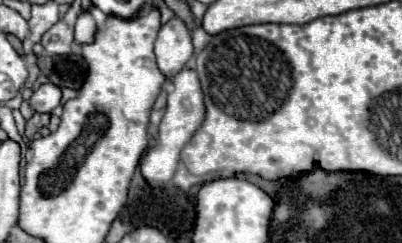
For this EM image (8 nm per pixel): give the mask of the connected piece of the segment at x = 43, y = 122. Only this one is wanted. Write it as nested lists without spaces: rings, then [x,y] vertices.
[[[34,113],[34,117],[26,123],[26,135],[34,137],[34,133],[42,127],[46,127],[50,123],[50,115],[48,113]]]

